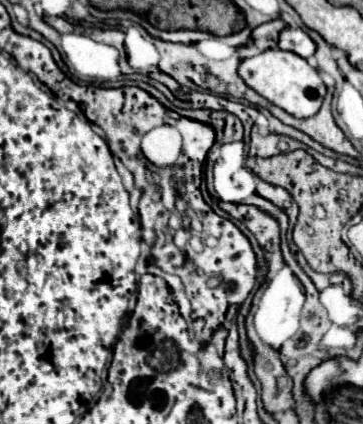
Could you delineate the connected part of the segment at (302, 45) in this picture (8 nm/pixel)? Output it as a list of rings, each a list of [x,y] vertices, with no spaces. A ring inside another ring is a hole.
[[[291,27],[283,29],[283,33],[279,37],[279,47],[285,51],[291,51],[291,53],[297,53],[303,59],[313,57],[317,51],[315,41],[303,29],[291,29]]]

